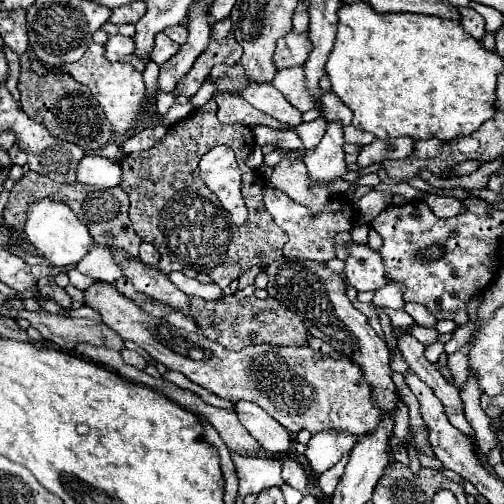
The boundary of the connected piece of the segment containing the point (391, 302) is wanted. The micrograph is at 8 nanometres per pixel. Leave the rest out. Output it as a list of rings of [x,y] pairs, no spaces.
[[[388,281],[384,289],[378,289],[374,295],[374,305],[376,307],[392,307],[392,309],[402,309],[404,307],[404,285],[400,285],[398,281]]]

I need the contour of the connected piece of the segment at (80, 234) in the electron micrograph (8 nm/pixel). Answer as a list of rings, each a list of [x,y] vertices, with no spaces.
[[[40,199],[30,205],[26,221],[26,237],[56,267],[66,267],[82,261],[82,257],[86,257],[90,247],[96,243],[88,233],[88,227],[80,223],[80,219],[72,213],[72,209],[52,199]]]

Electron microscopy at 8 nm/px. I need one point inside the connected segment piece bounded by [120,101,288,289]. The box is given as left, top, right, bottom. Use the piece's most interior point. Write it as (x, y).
(170, 207)

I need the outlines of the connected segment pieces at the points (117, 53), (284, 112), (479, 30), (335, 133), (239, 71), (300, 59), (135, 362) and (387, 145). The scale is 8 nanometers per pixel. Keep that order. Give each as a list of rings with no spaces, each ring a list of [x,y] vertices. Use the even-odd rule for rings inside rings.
[[[112,35],[104,47],[106,47],[106,57],[110,61],[120,61],[120,59],[132,55],[134,49],[136,49],[134,39],[124,37],[124,35]]]
[[[248,81],[244,89],[240,89],[240,95],[250,103],[254,105],[256,109],[260,109],[262,113],[282,121],[282,123],[290,123],[290,125],[298,125],[302,123],[300,119],[300,111],[294,109],[286,99],[284,95],[274,89],[272,85],[268,83],[256,83],[256,81]]]
[[[460,9],[460,13],[462,13],[460,21],[462,21],[464,31],[480,41],[484,37],[484,19],[482,19],[482,15],[478,15],[474,9]]]
[[[328,123],[326,135],[318,143],[318,147],[312,151],[306,151],[304,155],[304,165],[312,181],[330,183],[334,179],[342,179],[348,173],[342,145],[344,145],[342,125]]]
[[[216,65],[210,73],[210,77],[216,81],[218,91],[230,91],[236,93],[240,87],[244,87],[246,75],[242,65]]]
[[[288,33],[284,35],[274,51],[274,65],[276,69],[286,69],[286,67],[300,67],[308,59],[308,53],[312,51],[312,43],[308,41],[308,35],[296,35]]]
[[[122,349],[120,355],[122,355],[122,359],[124,359],[128,365],[132,365],[132,367],[136,367],[136,369],[144,369],[144,367],[146,367],[146,361],[144,361],[136,351]]]
[[[396,137],[396,139],[376,139],[370,145],[364,145],[358,155],[358,165],[368,167],[372,163],[382,163],[386,159],[404,159],[412,153],[414,139],[412,137]]]

